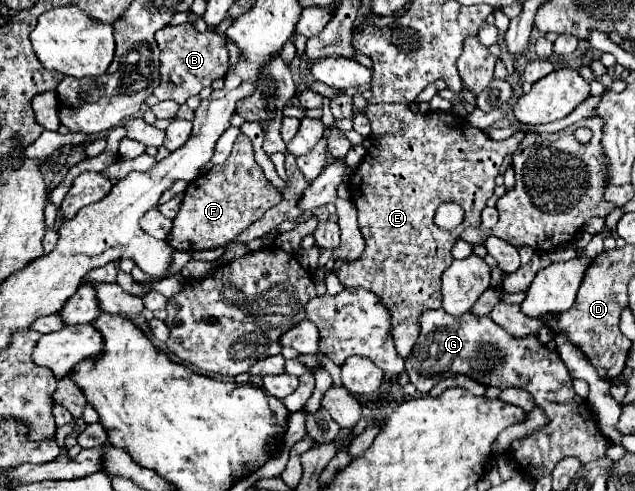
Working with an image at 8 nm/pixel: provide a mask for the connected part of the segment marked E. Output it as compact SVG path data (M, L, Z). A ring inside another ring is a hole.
M370 105L366 115L372 123L374 135L384 135L378 143L374 143L362 163L352 171L348 189L352 195L352 203L358 209L358 225L360 233L366 241L364 253L354 261L344 261L336 271L340 283L350 287L362 287L374 293L380 303L390 309L390 333L394 337L394 345L400 357L408 357L412 345L418 339L420 325L418 317L426 309L442 307L440 293L440 277L454 261L450 255L452 245L460 239L460 233L466 227L480 227L480 215L486 207L486 201L494 193L494 179L500 171L500 165L506 153L514 153L524 139L524 133L516 133L504 141L490 139L484 131L472 127L466 119L454 113L420 113L412 111L408 105ZM452 201L464 209L464 223L452 231L442 231L434 225L434 213L438 205Z

